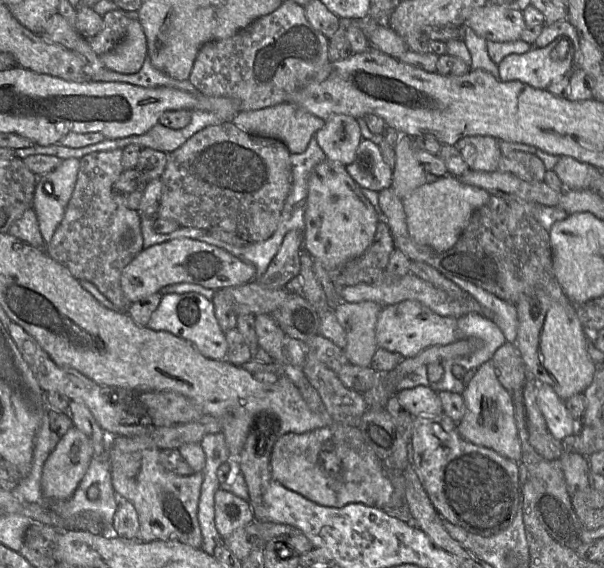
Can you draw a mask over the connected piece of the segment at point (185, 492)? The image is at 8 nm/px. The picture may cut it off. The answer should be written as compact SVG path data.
M109 437L109 465L112 485L120 500L133 504L139 518L138 541L178 541L200 548L202 536L198 523L198 502L203 483L203 472L191 476L178 476L166 470L160 462L161 450L152 447L147 437Z

